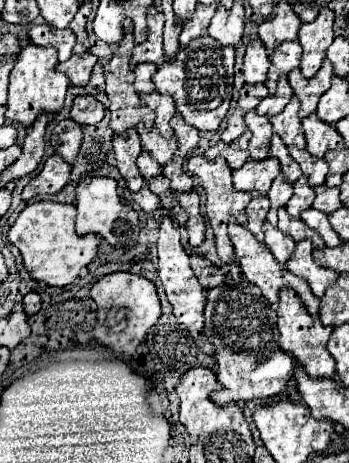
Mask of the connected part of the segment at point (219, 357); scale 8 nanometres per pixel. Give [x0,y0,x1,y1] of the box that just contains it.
[205,274,295,404]

